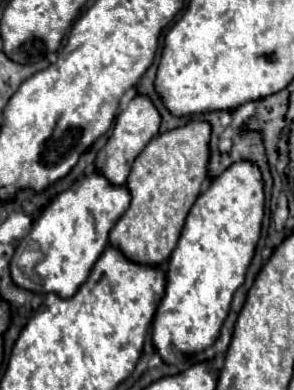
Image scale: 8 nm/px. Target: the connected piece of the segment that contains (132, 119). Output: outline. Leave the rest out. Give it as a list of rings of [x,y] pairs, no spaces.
[[[135,96],[129,102],[127,110],[123,110],[117,116],[117,122],[115,122],[115,128],[113,128],[111,138],[99,150],[97,160],[95,160],[95,172],[103,174],[111,184],[123,186],[125,180],[127,180],[127,176],[129,176],[129,170],[131,170],[133,160],[139,156],[139,152],[145,148],[145,144],[153,136],[159,134],[159,122],[161,122],[161,116],[159,116],[157,108],[153,106],[153,102],[149,98],[145,98],[145,96]]]

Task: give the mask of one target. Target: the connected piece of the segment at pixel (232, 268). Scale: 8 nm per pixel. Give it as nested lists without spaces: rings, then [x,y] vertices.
[[[235,162],[221,176],[217,176],[205,194],[197,198],[187,214],[181,238],[169,258],[165,274],[165,294],[157,306],[151,330],[151,344],[169,366],[185,360],[189,354],[207,350],[219,336],[223,320],[227,318],[233,292],[243,284],[249,262],[255,254],[255,246],[261,232],[261,220],[265,210],[265,194],[261,172],[251,162]]]

